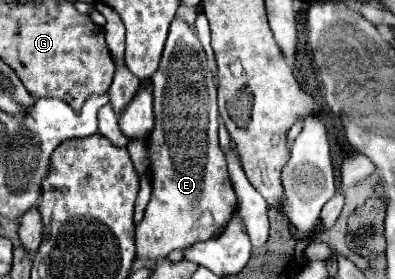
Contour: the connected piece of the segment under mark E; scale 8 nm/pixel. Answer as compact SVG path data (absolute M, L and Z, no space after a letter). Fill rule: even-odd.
M175 16L169 28L161 64L151 78L155 98L155 128L149 136L151 154L151 180L153 194L145 208L143 220L136 225L135 246L137 258L165 258L173 250L185 250L195 242L209 240L221 226L225 226L237 208L237 196L227 172L225 154L217 142L217 88L213 72L207 66L205 52L193 26Z

